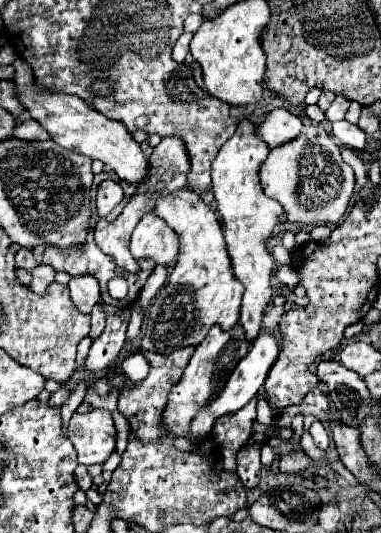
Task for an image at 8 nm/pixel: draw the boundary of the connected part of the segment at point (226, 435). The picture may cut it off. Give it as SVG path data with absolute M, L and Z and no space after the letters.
M252 398L248 406L216 420L212 428L212 438L222 454L224 470L236 472L236 452L252 436L254 420L256 420L256 398Z

